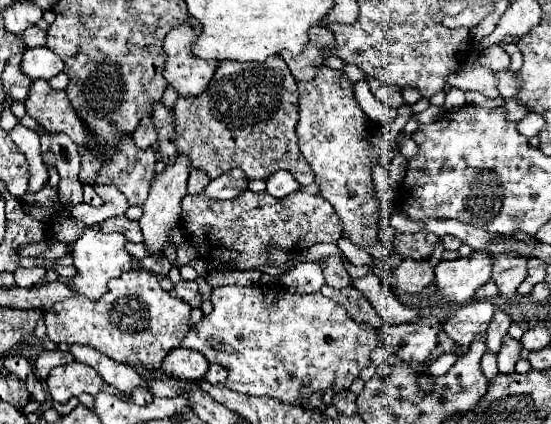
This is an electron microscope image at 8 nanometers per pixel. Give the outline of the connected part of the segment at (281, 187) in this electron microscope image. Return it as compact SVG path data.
M278 170L276 174L272 174L272 176L266 180L266 184L268 184L266 192L268 192L270 196L274 196L274 198L284 198L284 196L288 196L292 190L298 190L298 188L300 188L300 184L296 182L296 178L290 176L286 170Z

